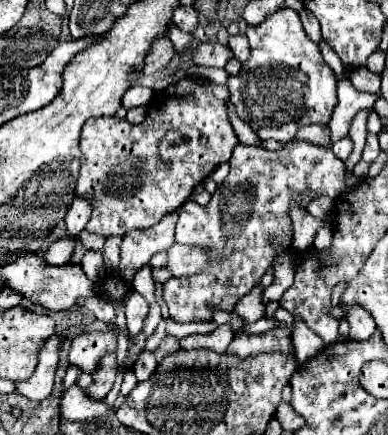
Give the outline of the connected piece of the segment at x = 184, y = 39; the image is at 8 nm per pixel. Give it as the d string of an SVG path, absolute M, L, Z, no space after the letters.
M174 23L168 25L168 37L170 37L170 41L174 43L178 55L184 55L186 49L190 47L190 41L192 41L192 33L184 33L184 31L178 29Z

